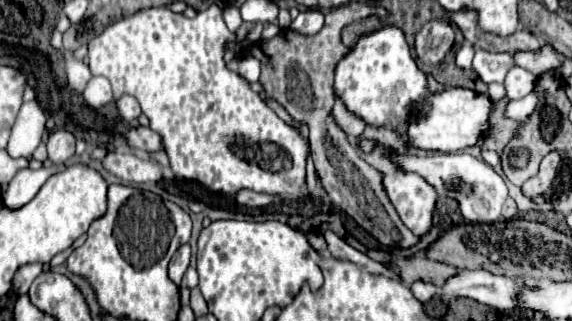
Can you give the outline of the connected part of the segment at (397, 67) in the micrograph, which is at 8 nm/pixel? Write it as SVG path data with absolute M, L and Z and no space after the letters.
M384 25L378 31L358 37L356 45L334 69L334 93L342 99L346 109L366 125L388 127L402 135L408 129L414 105L422 103L430 95L426 73L418 69L404 33L396 25Z

